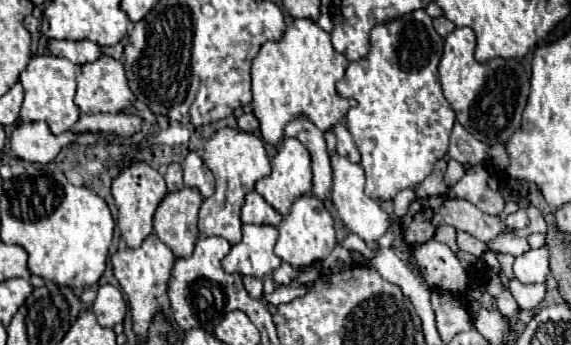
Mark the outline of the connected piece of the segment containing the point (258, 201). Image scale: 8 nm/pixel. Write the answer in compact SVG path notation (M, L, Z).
M249 191L249 195L245 195L245 203L241 207L241 221L243 223L279 225L281 219L283 217L257 191Z

